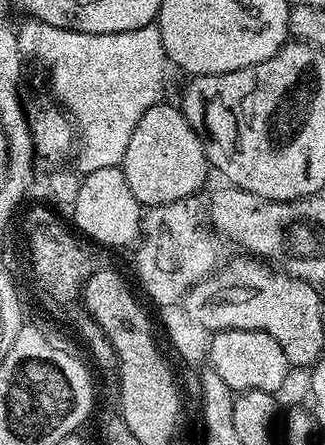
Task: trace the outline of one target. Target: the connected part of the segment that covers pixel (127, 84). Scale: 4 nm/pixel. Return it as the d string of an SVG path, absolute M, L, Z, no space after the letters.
M28 19L26 22L18 25L19 33L19 53L28 61L36 60L41 67L47 71L47 80L51 83L51 92L54 103L58 104L68 116L71 117L72 125L77 133L77 147L73 152L73 161L80 173L86 174L93 170L105 170L106 168L118 168L125 158L125 150L129 150L129 138L133 138L133 130L137 130L137 122L141 122L141 114L145 114L145 110L149 110L153 105L160 103L164 99L163 87L167 84L167 68L169 69L169 61L167 59L167 51L161 42L161 34L155 24L147 24L143 28L137 30L129 30L128 32L114 32L113 34L89 34L88 32L74 32L73 30L65 30L57 26L49 26L47 22L40 20Z

